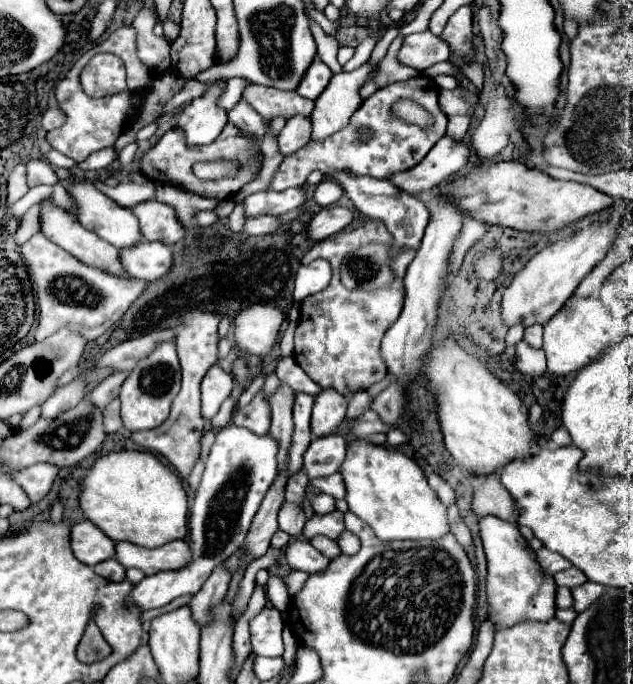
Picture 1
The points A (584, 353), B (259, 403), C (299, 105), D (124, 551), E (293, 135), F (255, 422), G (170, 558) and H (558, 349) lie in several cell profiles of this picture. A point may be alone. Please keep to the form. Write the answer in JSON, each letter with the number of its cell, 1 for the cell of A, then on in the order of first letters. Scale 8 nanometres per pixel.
{"A":1,"B":2,"C":3,"D":4,"E":5,"F":2,"G":4,"H":1}

